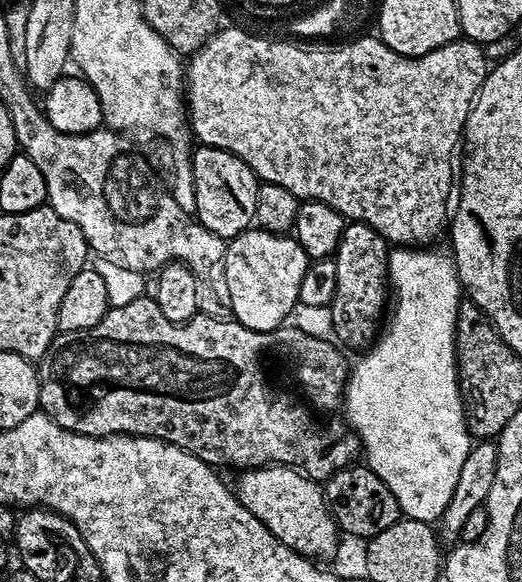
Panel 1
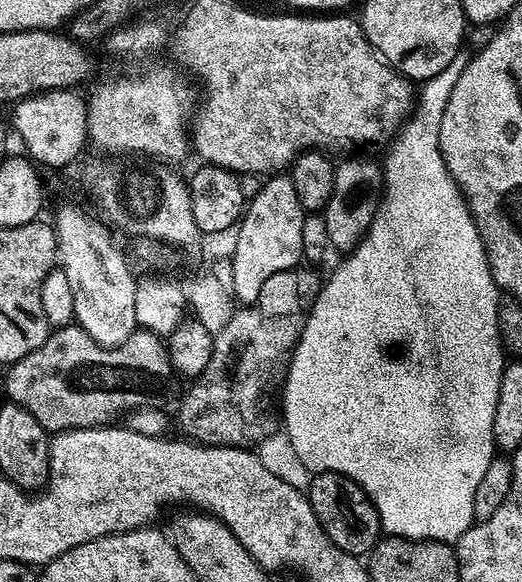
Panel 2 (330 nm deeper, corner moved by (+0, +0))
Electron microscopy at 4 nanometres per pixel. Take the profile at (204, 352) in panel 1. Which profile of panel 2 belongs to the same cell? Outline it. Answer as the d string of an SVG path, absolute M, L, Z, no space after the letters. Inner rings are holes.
M69 326L66 328L55 329L48 337L46 342L42 342L42 346L38 346L38 350L34 350L30 354L26 354L26 358L15 360L7 369L8 377L4 380L4 388L8 391L7 399L13 404L21 404L26 410L30 410L30 414L34 414L34 418L38 418L38 422L50 434L58 432L68 432L71 428L94 428L97 426L107 425L109 422L121 415L122 410L130 408L141 408L144 404L152 404L155 396L164 388L164 383L174 376L172 364L168 361L168 349L165 341L159 336L153 335L152 332L137 330L133 332L132 337L126 342L122 342L117 348L104 348L98 342L94 342L94 338L90 338L90 334L86 334L86 330L82 330L78 326Z

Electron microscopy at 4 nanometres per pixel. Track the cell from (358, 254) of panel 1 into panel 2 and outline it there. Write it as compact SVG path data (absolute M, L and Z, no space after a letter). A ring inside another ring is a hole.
M352 156L339 161L334 174L334 190L330 202L322 210L326 222L328 243L340 254L347 254L360 245L360 239L368 233L369 226L380 212L380 202L384 198L384 170L379 163L364 156Z

